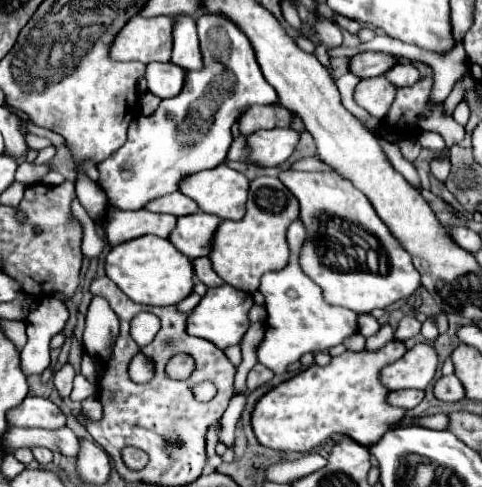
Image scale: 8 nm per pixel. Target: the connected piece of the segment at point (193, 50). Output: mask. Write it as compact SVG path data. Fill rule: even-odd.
M174 16L174 52L172 62L186 70L204 68L200 42L196 36L196 22L188 16Z

